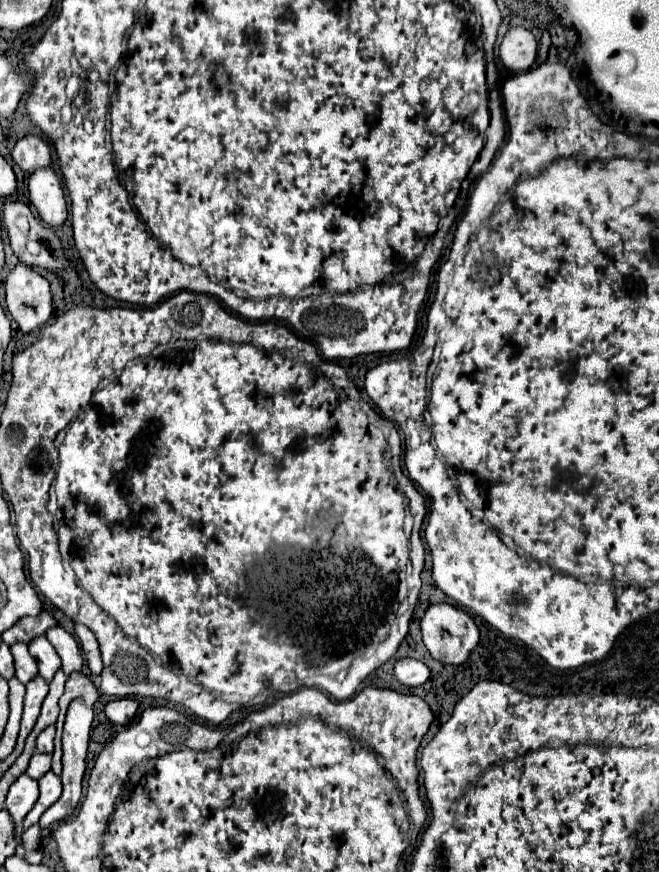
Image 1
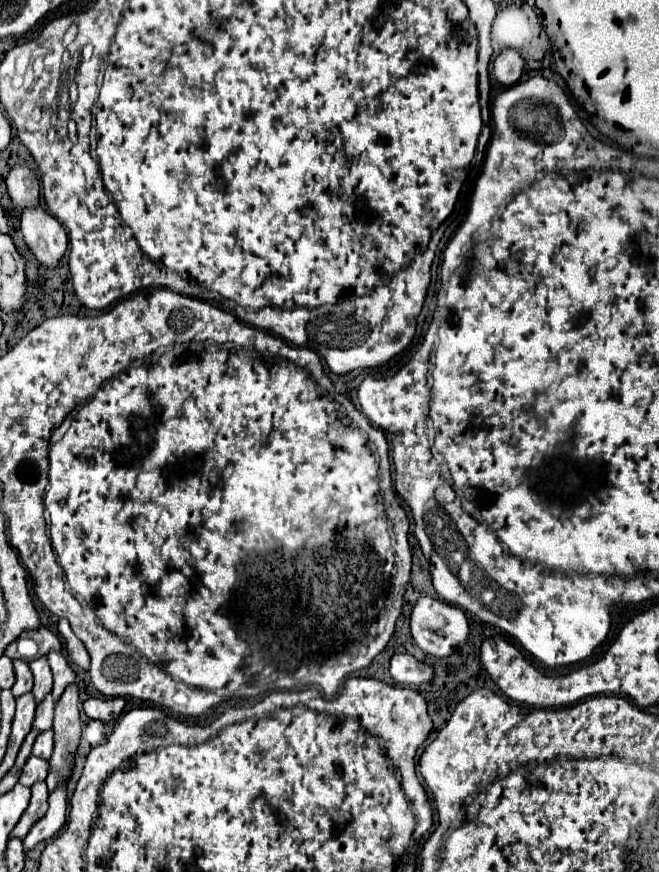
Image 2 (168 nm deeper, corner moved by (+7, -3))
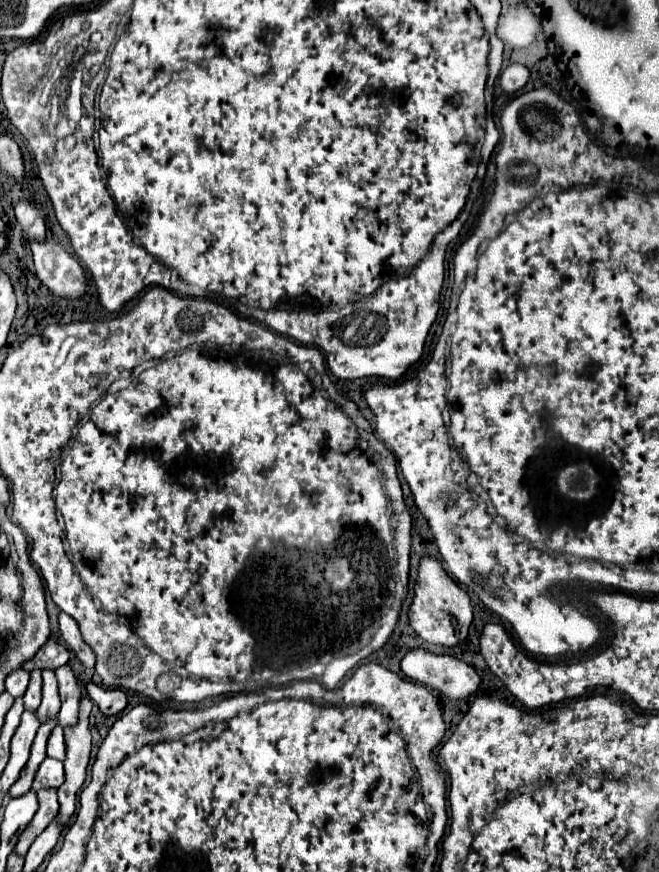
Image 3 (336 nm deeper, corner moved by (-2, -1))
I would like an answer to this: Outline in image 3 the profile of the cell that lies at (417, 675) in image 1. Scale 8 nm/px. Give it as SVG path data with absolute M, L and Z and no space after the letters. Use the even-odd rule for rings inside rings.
M425 649L409 651L401 661L401 671L405 673L407 679L411 679L419 685L425 685L429 689L435 689L453 701L467 699L469 695L473 695L479 689L479 683L481 683L475 669L471 665L467 665L465 661L461 661L453 655L435 655L435 653L429 653Z

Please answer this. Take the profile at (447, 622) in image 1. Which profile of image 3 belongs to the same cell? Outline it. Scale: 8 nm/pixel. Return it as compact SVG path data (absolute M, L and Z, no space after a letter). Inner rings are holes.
M423 557L419 563L419 575L415 581L415 595L409 607L409 625L427 643L455 647L467 637L467 629L473 621L471 599L465 589L461 589L433 557Z

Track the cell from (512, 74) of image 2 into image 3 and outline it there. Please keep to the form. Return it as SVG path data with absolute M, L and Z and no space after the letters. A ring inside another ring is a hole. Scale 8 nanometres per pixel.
M519 63L509 65L499 75L499 85L501 85L503 93L507 93L507 95L513 95L519 89L523 89L527 85L527 81L529 81L529 69Z

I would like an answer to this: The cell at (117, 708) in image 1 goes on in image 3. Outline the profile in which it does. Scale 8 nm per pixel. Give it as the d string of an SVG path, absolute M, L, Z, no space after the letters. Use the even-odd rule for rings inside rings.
M95 683L87 685L87 695L99 705L103 715L117 715L127 707L127 697L121 689L107 689Z

